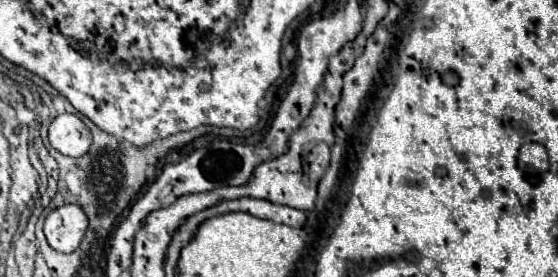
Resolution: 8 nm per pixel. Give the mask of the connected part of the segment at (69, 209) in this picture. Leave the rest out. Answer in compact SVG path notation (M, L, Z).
M63 205L45 219L47 243L59 253L73 253L87 231L87 223L87 215L81 207Z

